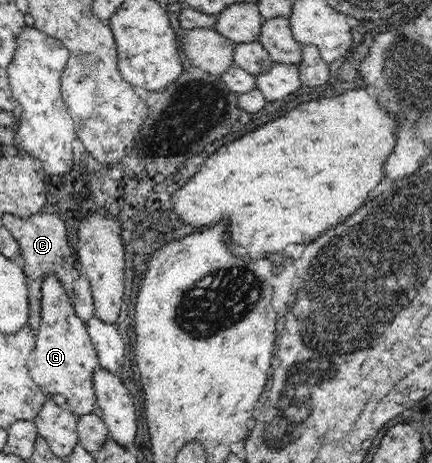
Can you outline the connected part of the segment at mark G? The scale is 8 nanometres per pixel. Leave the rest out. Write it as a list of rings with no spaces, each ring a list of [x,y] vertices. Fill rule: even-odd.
[[[47,274],[41,282],[41,324],[35,348],[29,358],[29,374],[42,391],[61,394],[67,399],[68,409],[80,417],[96,412],[93,372],[100,367],[86,323],[76,313],[71,296],[55,274]]]

